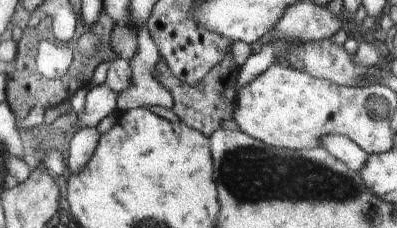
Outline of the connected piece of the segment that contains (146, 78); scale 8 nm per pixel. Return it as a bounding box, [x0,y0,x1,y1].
[116,22,174,113]

